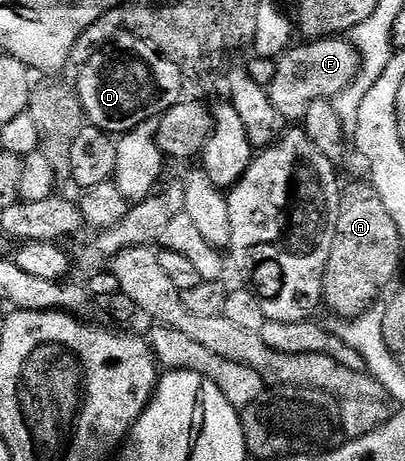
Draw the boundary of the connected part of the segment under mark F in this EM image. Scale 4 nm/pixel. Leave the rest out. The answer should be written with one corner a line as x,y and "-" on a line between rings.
325,38
298,44
289,47
276,60
274,78
266,86
270,102
274,102
274,110
282,114
285,122
303,121
306,110
310,110
310,102
332,100
354,82
360,69
360,55
347,39

